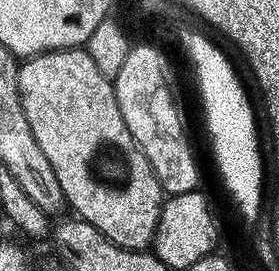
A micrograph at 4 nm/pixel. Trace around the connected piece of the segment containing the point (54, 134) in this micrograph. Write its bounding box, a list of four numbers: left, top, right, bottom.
[18,49,166,251]

